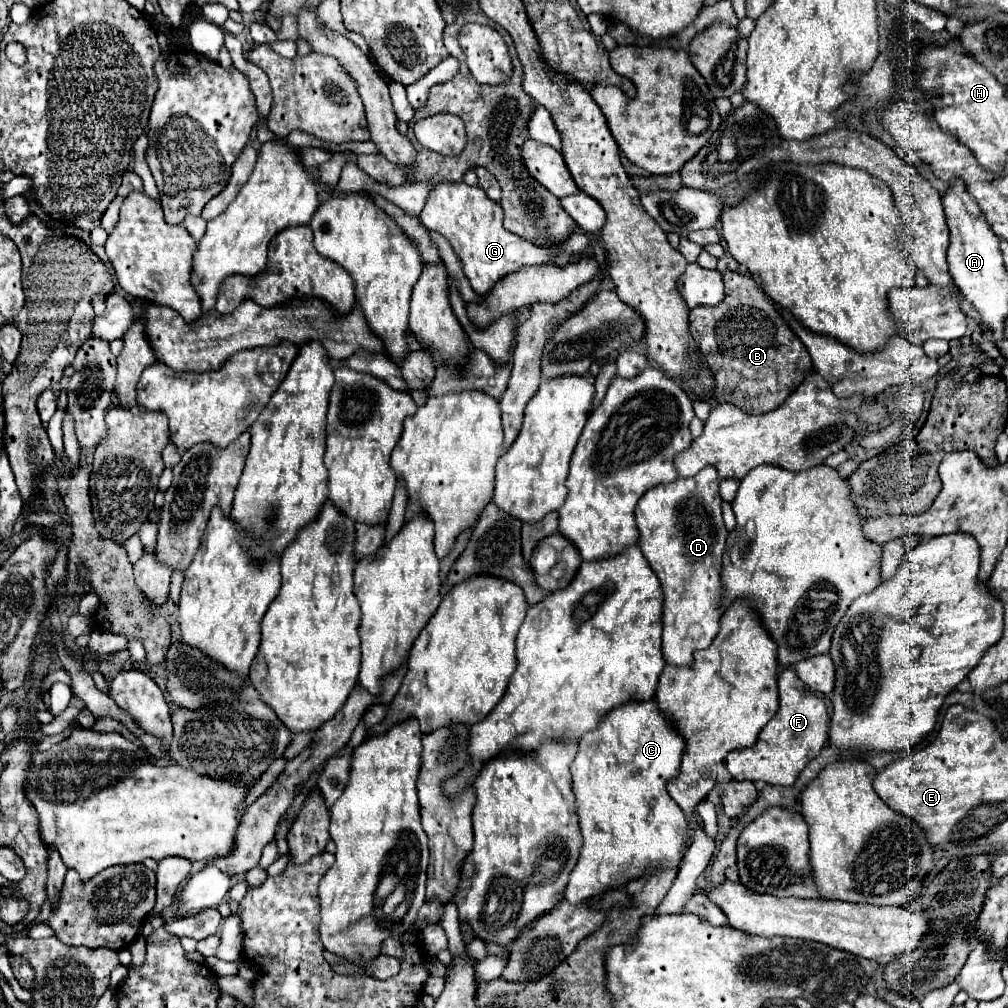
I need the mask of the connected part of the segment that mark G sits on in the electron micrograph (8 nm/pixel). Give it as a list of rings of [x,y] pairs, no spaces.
[[[464,182],[436,184],[426,198],[420,220],[428,230],[436,230],[450,240],[476,294],[486,294],[500,278],[518,270],[520,266],[546,264],[554,260],[558,252],[556,248],[546,250],[530,246],[522,238],[516,238],[514,234],[504,230],[500,204],[490,200],[478,186],[468,186]]]

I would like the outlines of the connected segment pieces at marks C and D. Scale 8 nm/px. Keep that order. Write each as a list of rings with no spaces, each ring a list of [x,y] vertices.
[[[656,698],[646,702],[630,700],[614,710],[608,710],[604,718],[600,718],[600,724],[582,736],[580,750],[570,766],[578,806],[576,812],[580,816],[580,830],[584,838],[580,862],[576,864],[576,870],[572,870],[566,886],[566,900],[570,904],[590,900],[608,888],[620,888],[646,874],[652,866],[680,864],[680,846],[684,846],[684,838],[688,834],[688,820],[682,808],[668,794],[666,784],[678,776],[684,748],[684,736],[672,724],[672,720],[662,714]]]
[[[706,466],[692,478],[652,486],[636,506],[640,546],[664,590],[662,654],[666,662],[676,666],[690,666],[692,652],[710,646],[724,614],[720,572],[728,530],[720,512],[718,484],[718,470]]]

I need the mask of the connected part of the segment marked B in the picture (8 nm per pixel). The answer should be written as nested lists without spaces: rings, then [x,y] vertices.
[[[724,272],[724,286],[726,296],[720,304],[696,306],[690,312],[692,336],[716,378],[718,402],[736,402],[754,414],[770,412],[802,382],[804,372],[812,370],[810,354],[746,274]]]

